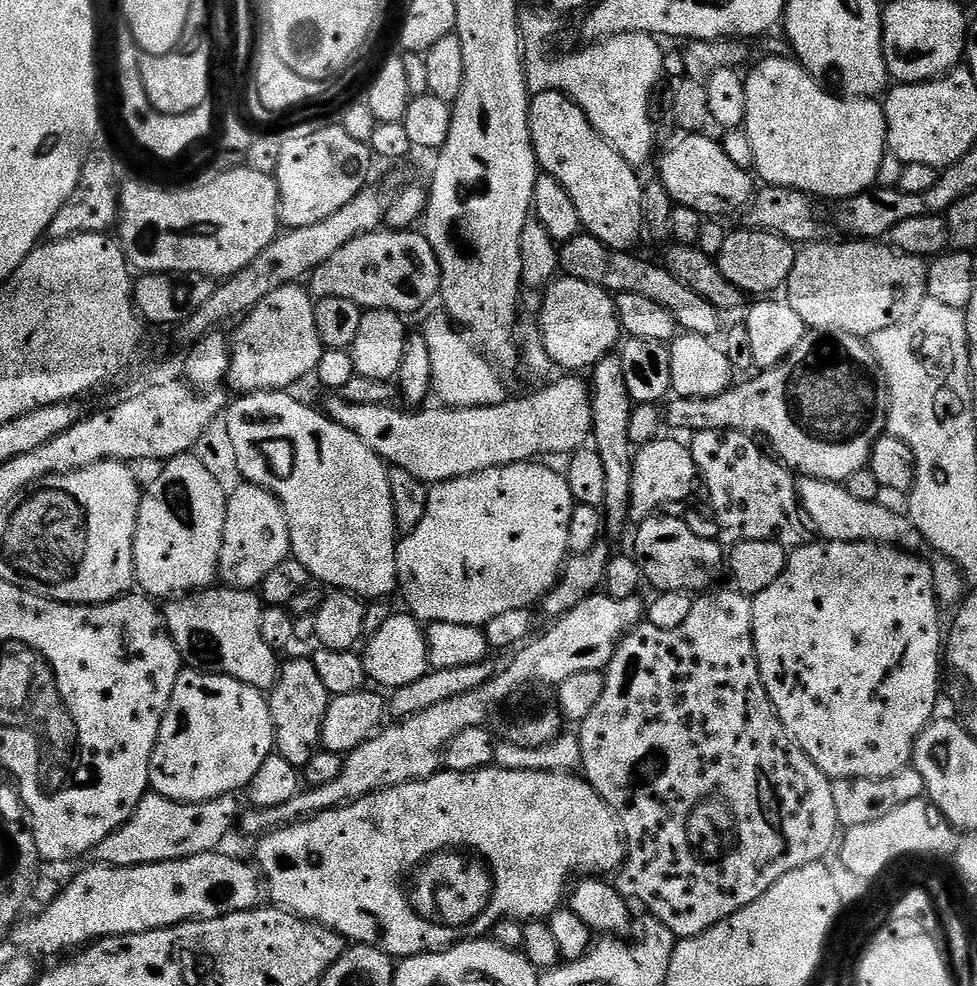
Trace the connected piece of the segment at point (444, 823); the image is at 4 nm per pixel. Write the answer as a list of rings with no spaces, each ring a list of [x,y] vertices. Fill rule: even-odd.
[[[483,768],[477,772],[449,772],[441,770],[425,780],[411,780],[408,784],[399,784],[393,788],[383,788],[380,792],[371,792],[361,800],[353,800],[338,808],[331,808],[313,816],[310,820],[301,820],[299,824],[289,824],[259,837],[256,848],[258,871],[266,885],[266,896],[273,905],[312,920],[324,928],[335,928],[345,941],[357,944],[369,944],[380,948],[393,958],[421,956],[423,952],[438,952],[461,940],[478,940],[487,937],[499,920],[544,920],[565,903],[566,893],[573,879],[572,872],[580,878],[600,878],[604,872],[615,873],[623,865],[626,849],[624,834],[620,831],[620,819],[616,817],[610,805],[602,802],[588,781],[568,770],[535,772],[534,770],[506,770],[505,768]]]

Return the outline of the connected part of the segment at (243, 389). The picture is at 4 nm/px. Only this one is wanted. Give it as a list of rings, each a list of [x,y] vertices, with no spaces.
[[[303,283],[287,284],[274,294],[270,294],[257,308],[253,308],[239,321],[240,329],[236,337],[231,337],[232,361],[228,366],[227,387],[232,387],[236,394],[250,392],[278,392],[291,389],[291,384],[299,382],[303,376],[311,377],[322,358],[325,346],[318,338],[318,326],[314,322],[316,309],[314,297]]]

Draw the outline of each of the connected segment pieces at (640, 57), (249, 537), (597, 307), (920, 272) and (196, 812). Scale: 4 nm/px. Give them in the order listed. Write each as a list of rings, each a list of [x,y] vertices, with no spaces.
[[[525,15],[522,20],[522,32],[526,37],[526,59],[524,73],[528,79],[528,91],[563,92],[565,96],[576,101],[576,105],[583,110],[590,126],[602,134],[602,138],[633,168],[640,170],[652,156],[656,148],[656,132],[652,129],[652,91],[664,76],[666,52],[660,49],[661,41],[657,37],[649,36],[647,32],[627,32],[612,36],[609,40],[601,40],[595,44],[581,47],[581,52],[568,52],[565,56],[551,56],[548,53],[547,40],[552,36],[552,24],[540,16]]]
[[[240,482],[233,492],[231,489],[220,551],[219,579],[230,588],[259,589],[266,574],[270,574],[278,562],[289,559],[291,550],[286,514],[276,494],[247,482]]]
[[[564,276],[553,279],[544,294],[538,339],[544,343],[546,354],[557,369],[591,370],[603,356],[609,355],[621,343],[622,329],[613,293],[590,286],[590,282],[576,280],[573,276]]]
[[[863,238],[853,239],[852,244],[824,244],[812,242],[801,247],[796,254],[794,266],[786,274],[786,302],[802,318],[805,329],[842,330],[861,338],[871,338],[878,330],[902,322],[922,302],[928,299],[928,264],[919,256],[897,252],[884,242],[869,242]]]
[[[150,790],[138,802],[131,818],[99,844],[95,859],[110,868],[125,868],[217,851],[228,831],[237,827],[242,807],[236,799],[235,795],[219,796],[197,804],[183,804],[181,800],[171,800]]]

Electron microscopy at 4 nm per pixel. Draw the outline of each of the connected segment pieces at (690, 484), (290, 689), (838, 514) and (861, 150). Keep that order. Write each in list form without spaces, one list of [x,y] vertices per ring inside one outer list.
[[[655,438],[648,444],[635,449],[632,461],[632,505],[628,508],[629,517],[639,522],[653,515],[663,504],[676,504],[684,500],[698,488],[698,473],[692,457],[691,447],[676,440]]]
[[[311,659],[283,661],[280,677],[270,689],[267,701],[276,727],[275,751],[295,768],[303,770],[310,758],[321,751],[320,739],[329,699],[326,686],[322,686],[322,678],[318,678],[318,670],[314,670]]]
[[[806,476],[799,481],[798,491],[803,515],[807,517],[819,535],[821,532],[821,537],[824,540],[833,540],[834,542],[866,542],[871,540],[873,544],[895,544],[905,550],[916,550],[921,547],[920,536],[903,511],[895,512],[894,509],[887,508],[884,502],[861,502],[858,498],[852,497],[850,490],[846,490],[843,483],[835,480],[816,480],[813,476]]]
[[[772,56],[764,60],[752,73],[747,73],[746,118],[742,131],[754,146],[755,175],[764,179],[765,185],[777,184],[780,188],[797,188],[813,198],[829,196],[832,202],[844,200],[847,196],[857,196],[876,184],[878,166],[888,146],[888,131],[884,106],[876,98],[845,98],[831,96],[795,59],[783,60]]]

